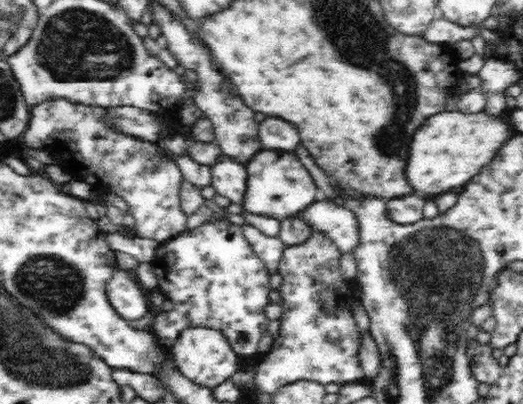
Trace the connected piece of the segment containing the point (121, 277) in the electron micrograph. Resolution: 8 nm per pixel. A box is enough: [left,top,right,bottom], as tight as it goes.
[107,268,152,322]

